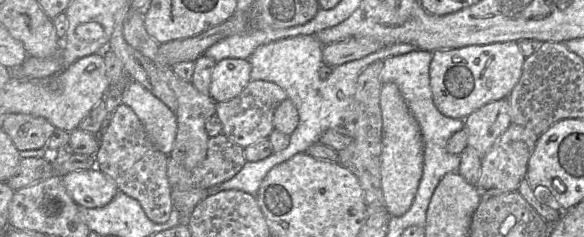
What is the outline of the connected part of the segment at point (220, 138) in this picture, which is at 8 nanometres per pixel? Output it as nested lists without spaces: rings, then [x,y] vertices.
[[[221,133],[209,137],[206,157],[193,169],[186,169],[169,156],[167,177],[171,189],[211,189],[233,178],[245,163],[244,148]]]

